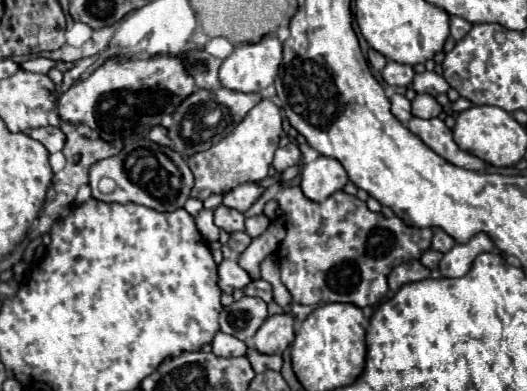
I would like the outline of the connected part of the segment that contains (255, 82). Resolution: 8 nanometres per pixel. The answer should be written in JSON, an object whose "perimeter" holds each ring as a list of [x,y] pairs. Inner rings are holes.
{"perimeter":[[[268,34],[258,44],[240,44],[220,66],[220,84],[236,92],[262,92],[276,74],[282,60],[282,42]]]}

